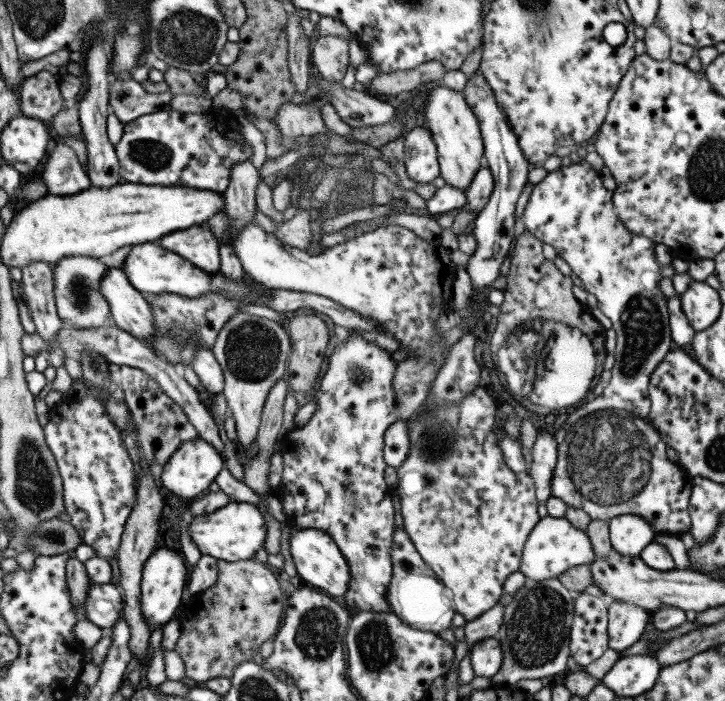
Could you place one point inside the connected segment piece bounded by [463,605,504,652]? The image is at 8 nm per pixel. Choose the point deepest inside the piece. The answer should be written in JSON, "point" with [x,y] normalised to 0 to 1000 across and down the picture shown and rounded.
{"point":[672,892]}

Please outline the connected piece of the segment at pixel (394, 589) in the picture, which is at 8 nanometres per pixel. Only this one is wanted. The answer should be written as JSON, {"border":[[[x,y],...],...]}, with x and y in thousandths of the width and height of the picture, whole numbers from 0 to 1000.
{"border":[[[545,752],[538,783],[542,820],[532,843],[532,856],[539,872],[560,890],[577,899],[597,902],[606,907],[608,899],[623,894],[625,854],[599,815],[586,803],[559,753]]]}

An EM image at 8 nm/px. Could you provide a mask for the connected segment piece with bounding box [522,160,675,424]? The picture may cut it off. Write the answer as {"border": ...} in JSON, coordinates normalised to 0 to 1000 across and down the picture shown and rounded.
{"border":[[[801,228],[799,233],[775,235],[756,245],[752,254],[738,262],[720,308],[724,330],[731,331],[731,337],[739,338],[749,348],[767,355],[770,367],[789,381],[790,395],[801,411],[825,427],[825,441],[843,456],[843,468],[850,472],[847,522],[836,535],[833,556],[823,566],[808,568],[808,576],[786,593],[786,605],[803,596],[806,591],[829,588],[833,583],[858,583],[873,588],[884,598],[894,596],[898,583],[894,552],[899,531],[905,529],[905,524],[921,502],[931,498],[923,461],[921,425],[908,408],[914,395],[913,381],[902,369],[905,347],[897,344],[897,340],[874,337],[866,330],[852,311],[844,278],[846,272],[830,264],[826,245]]]}

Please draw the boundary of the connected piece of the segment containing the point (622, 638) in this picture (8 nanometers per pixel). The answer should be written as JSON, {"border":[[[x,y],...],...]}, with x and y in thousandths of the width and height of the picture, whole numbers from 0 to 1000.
{"border":[[[857,856],[839,859],[837,903],[840,923],[844,927],[863,927],[877,919],[898,884],[898,873],[891,873],[879,862],[866,862]]]}

